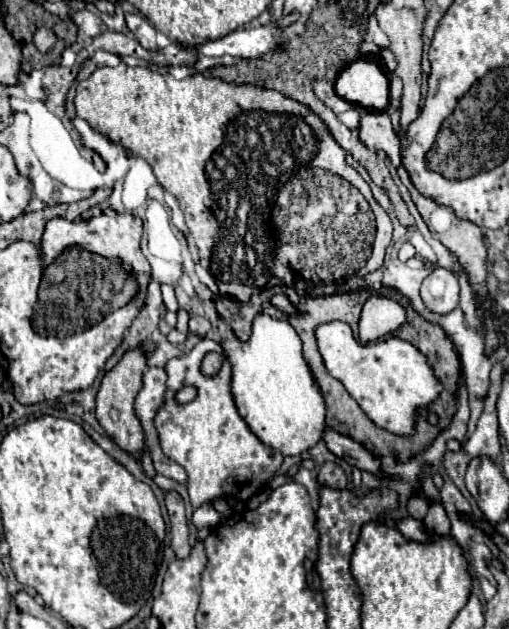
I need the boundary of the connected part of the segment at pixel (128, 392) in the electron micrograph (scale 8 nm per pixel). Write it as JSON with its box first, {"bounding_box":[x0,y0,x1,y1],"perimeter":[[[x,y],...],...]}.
{"bounding_box":[96,348,146,460],"perimeter":[[[140,348],[124,354],[124,358],[110,372],[106,372],[96,396],[96,418],[100,426],[120,450],[132,454],[136,460],[140,460],[144,452],[144,430],[134,414],[134,398],[142,388],[144,368],[146,368],[146,356]]]}

